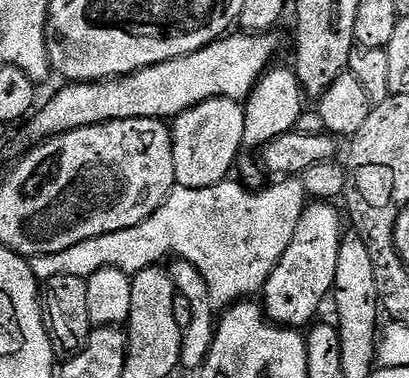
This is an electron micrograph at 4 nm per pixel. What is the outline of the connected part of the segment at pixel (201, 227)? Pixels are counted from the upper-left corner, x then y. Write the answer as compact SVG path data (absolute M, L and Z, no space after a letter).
M284 177L273 187L249 189L243 182L225 181L218 185L210 185L206 189L186 189L176 186L168 194L166 201L146 221L134 225L130 229L118 229L118 233L106 233L102 237L90 237L90 241L78 241L78 245L70 245L70 249L62 249L62 253L38 255L31 260L32 271L37 280L50 277L78 277L88 280L98 269L113 267L122 273L134 276L142 269L155 267L160 258L168 253L176 259L185 259L194 269L198 269L200 278L206 281L210 289L210 301L213 308L227 309L233 303L247 300L261 294L282 253L290 249L290 240L294 238L294 229L298 229L298 217L302 217L304 208L309 202L304 191L304 181L300 177Z

